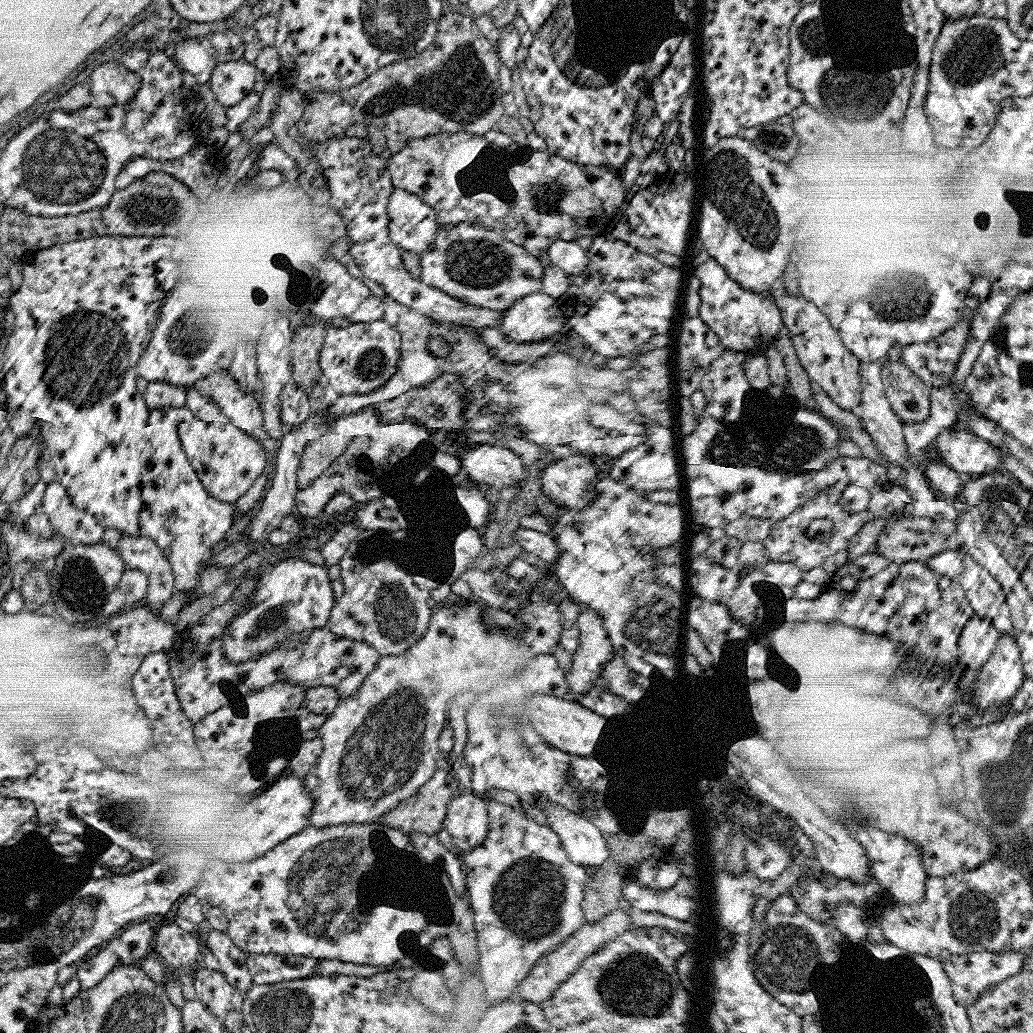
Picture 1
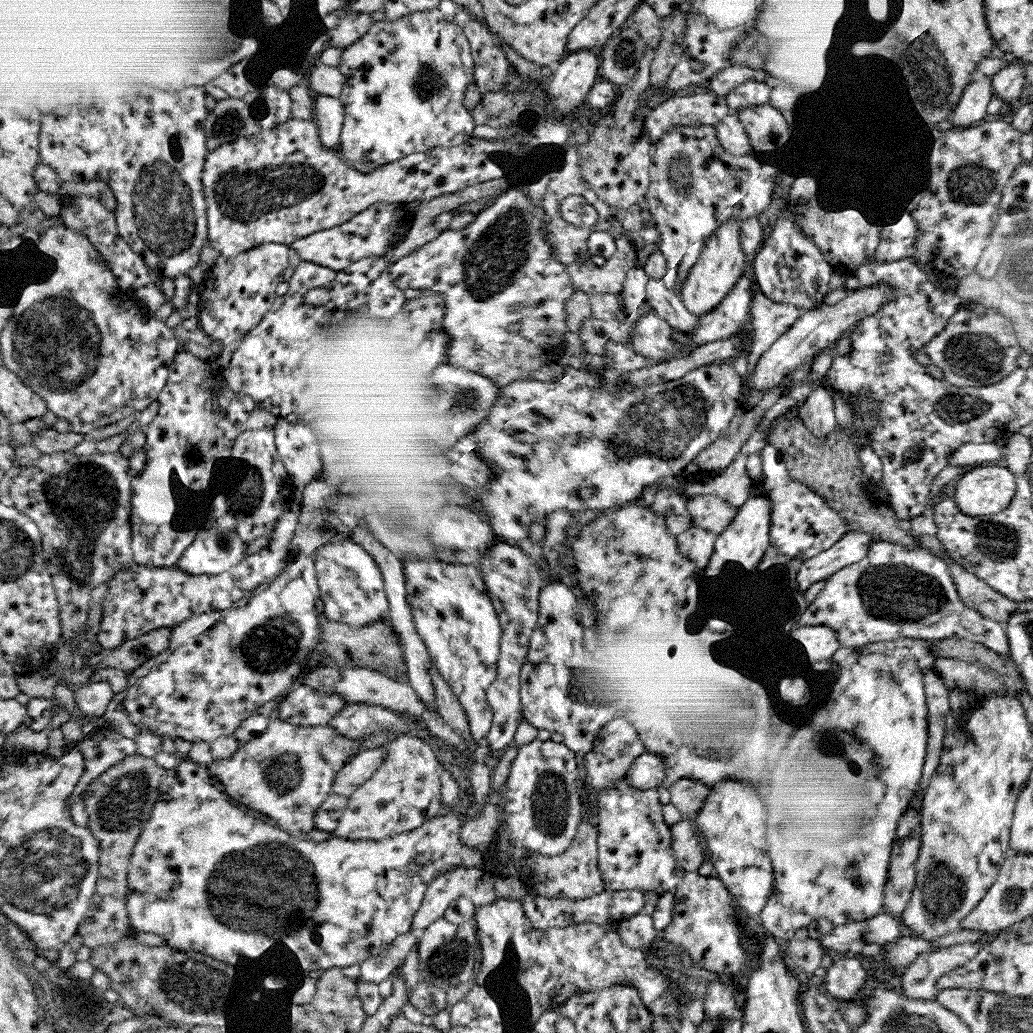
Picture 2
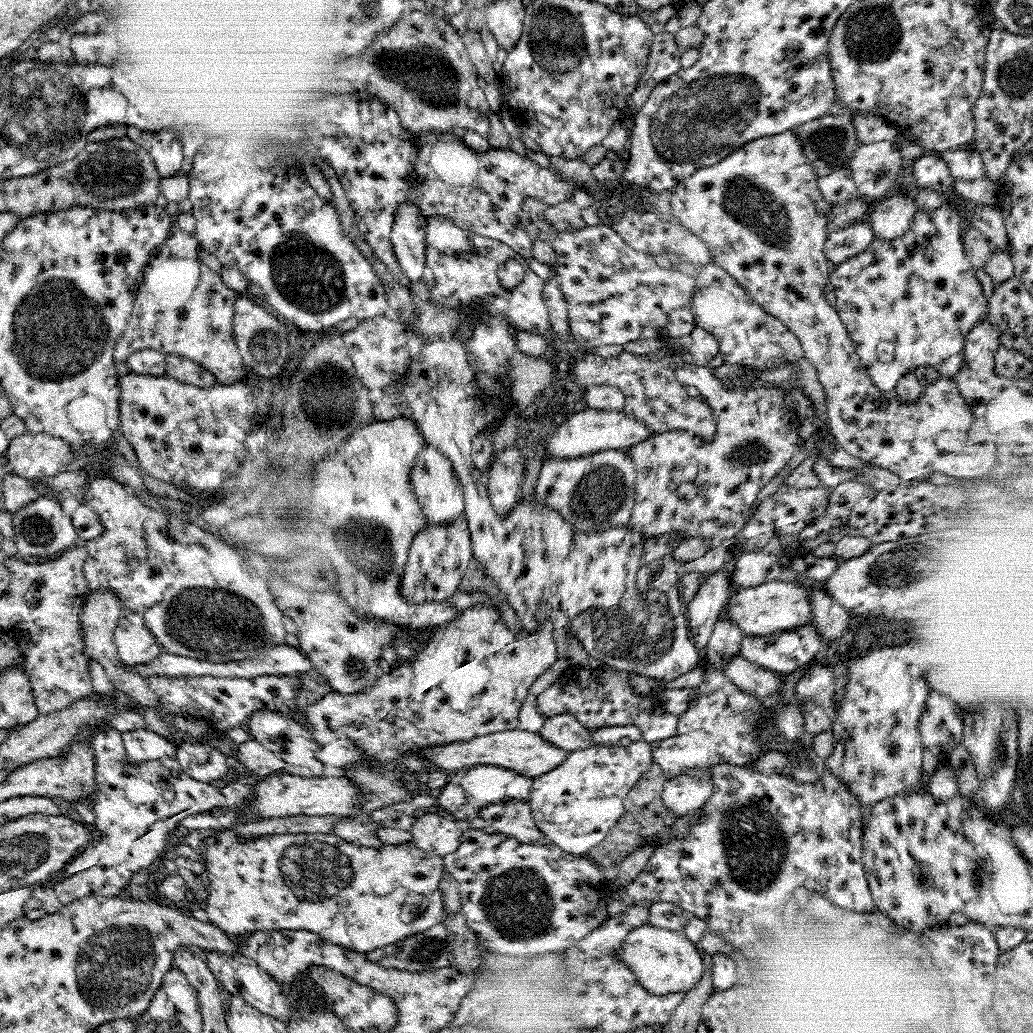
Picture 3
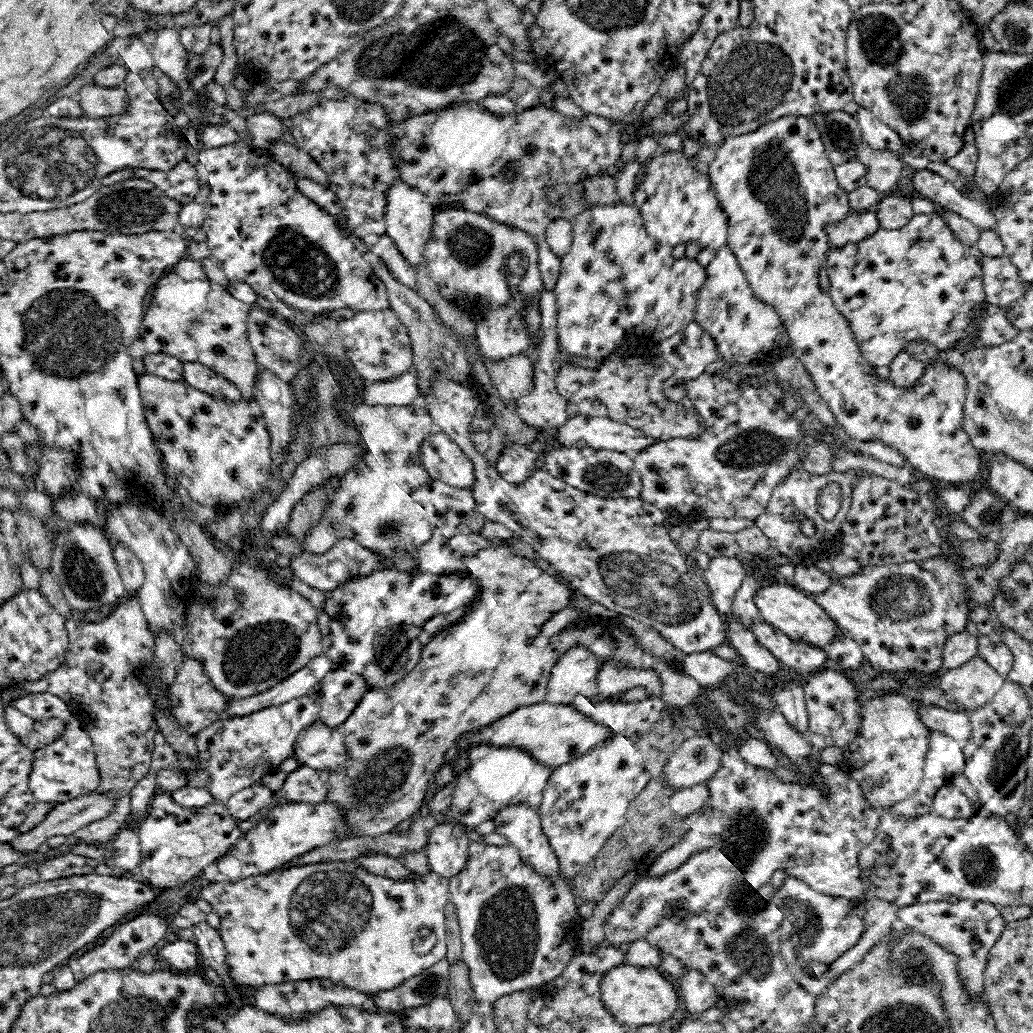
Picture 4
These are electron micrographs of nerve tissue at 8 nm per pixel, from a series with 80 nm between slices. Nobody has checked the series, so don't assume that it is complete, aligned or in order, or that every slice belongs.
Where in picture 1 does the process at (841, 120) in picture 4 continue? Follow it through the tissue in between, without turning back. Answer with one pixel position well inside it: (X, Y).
(781, 143)

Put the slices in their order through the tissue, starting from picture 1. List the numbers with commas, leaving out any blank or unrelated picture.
1, 2, 4, 3

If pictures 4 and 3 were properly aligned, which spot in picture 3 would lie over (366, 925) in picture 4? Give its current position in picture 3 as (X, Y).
(349, 890)

